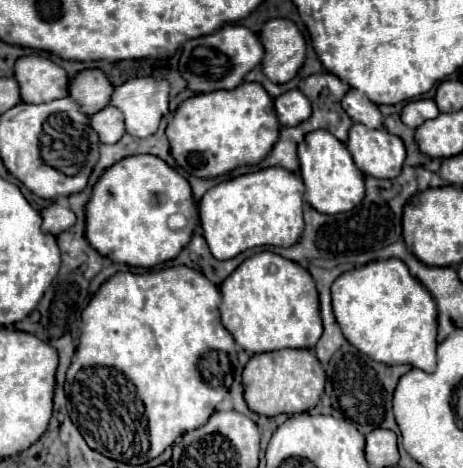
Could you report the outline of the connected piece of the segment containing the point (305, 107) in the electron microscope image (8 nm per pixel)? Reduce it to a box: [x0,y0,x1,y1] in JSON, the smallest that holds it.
[275,90,311,126]

